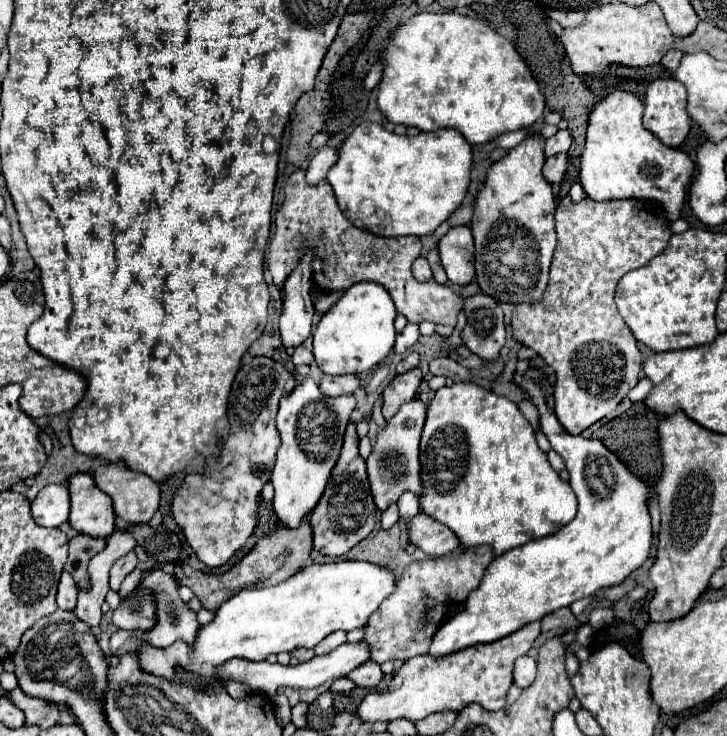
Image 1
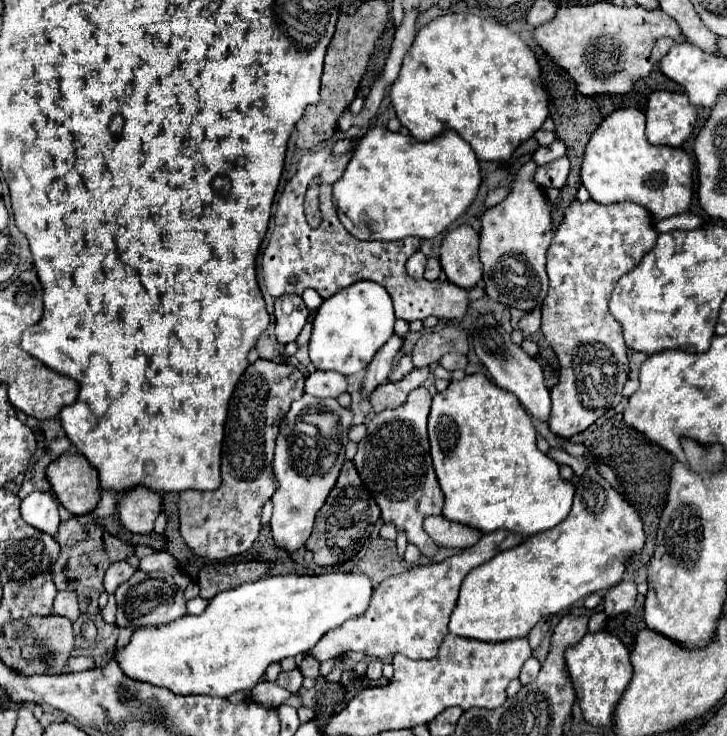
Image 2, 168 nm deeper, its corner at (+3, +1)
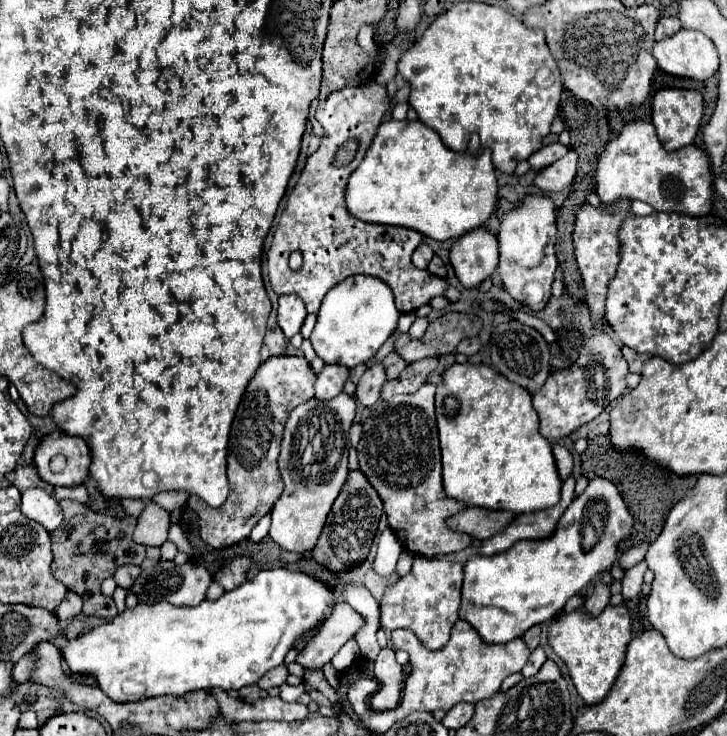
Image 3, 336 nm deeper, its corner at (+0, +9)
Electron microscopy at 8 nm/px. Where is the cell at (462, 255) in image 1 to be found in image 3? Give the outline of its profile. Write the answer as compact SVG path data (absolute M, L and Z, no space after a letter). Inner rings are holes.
M485 227L473 229L453 243L449 259L461 285L465 289L475 289L497 269L497 237L491 235Z

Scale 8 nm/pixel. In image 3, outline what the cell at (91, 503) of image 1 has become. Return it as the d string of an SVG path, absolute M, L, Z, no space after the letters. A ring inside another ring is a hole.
M55 429L39 441L39 445L35 447L33 461L37 467L37 475L43 481L59 487L71 487L83 483L83 479L89 475L91 451L81 437L71 437ZM55 455L63 455L67 459L67 465L61 473L53 473L49 467Z

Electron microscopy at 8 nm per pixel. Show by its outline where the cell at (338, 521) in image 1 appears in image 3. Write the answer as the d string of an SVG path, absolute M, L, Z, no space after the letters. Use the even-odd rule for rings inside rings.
M351 471L343 491L335 499L325 529L317 541L317 547L313 549L313 559L333 573L349 571L361 565L369 555L381 515L383 515L383 503L375 493L375 489L371 487L371 483L363 477L361 471Z

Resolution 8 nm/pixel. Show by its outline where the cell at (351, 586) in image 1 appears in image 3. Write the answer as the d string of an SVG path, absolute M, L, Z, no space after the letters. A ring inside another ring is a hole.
M271 569L257 573L255 579L227 591L221 599L205 599L197 607L175 607L167 601L155 605L139 603L135 609L125 609L117 617L67 641L59 647L59 653L69 667L69 673L95 677L99 689L115 703L137 703L161 695L183 697L191 691L209 691L215 687L221 687L223 691L241 689L257 683L269 669L281 665L295 639L328 619L333 613L337 593L345 595L345 601L359 611L367 623L379 621L379 603L365 585L339 583L335 589L329 589L305 573Z

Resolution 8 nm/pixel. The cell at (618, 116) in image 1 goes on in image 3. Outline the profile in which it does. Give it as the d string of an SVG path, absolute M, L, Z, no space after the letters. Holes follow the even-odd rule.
M647 121L627 123L623 131L607 143L597 163L597 195L601 203L639 199L649 203L655 211L701 217L711 211L711 183L711 165L703 149L687 145L677 151L667 151L659 143L655 127Z

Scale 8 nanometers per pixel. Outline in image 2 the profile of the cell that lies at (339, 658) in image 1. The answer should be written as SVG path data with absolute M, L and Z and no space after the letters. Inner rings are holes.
M296 667L296 669L292 669L292 671L282 671L274 683L276 683L278 687L284 687L284 689L296 693L296 691L302 687L302 683L304 683L304 675L302 675L300 669Z

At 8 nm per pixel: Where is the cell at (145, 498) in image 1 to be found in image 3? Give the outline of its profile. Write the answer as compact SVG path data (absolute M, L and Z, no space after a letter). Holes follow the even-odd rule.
M149 501L137 519L137 527L133 533L135 543L141 543L145 547L161 547L167 541L169 523L169 513Z

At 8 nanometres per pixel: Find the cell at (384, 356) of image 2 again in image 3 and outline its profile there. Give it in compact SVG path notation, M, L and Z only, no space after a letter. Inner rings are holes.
M373 365L371 369L367 369L361 377L361 381L357 383L357 393L355 393L355 399L363 405L363 407L371 407L375 405L375 401L379 399L379 393L381 393L381 387L385 383L385 369L383 365Z

